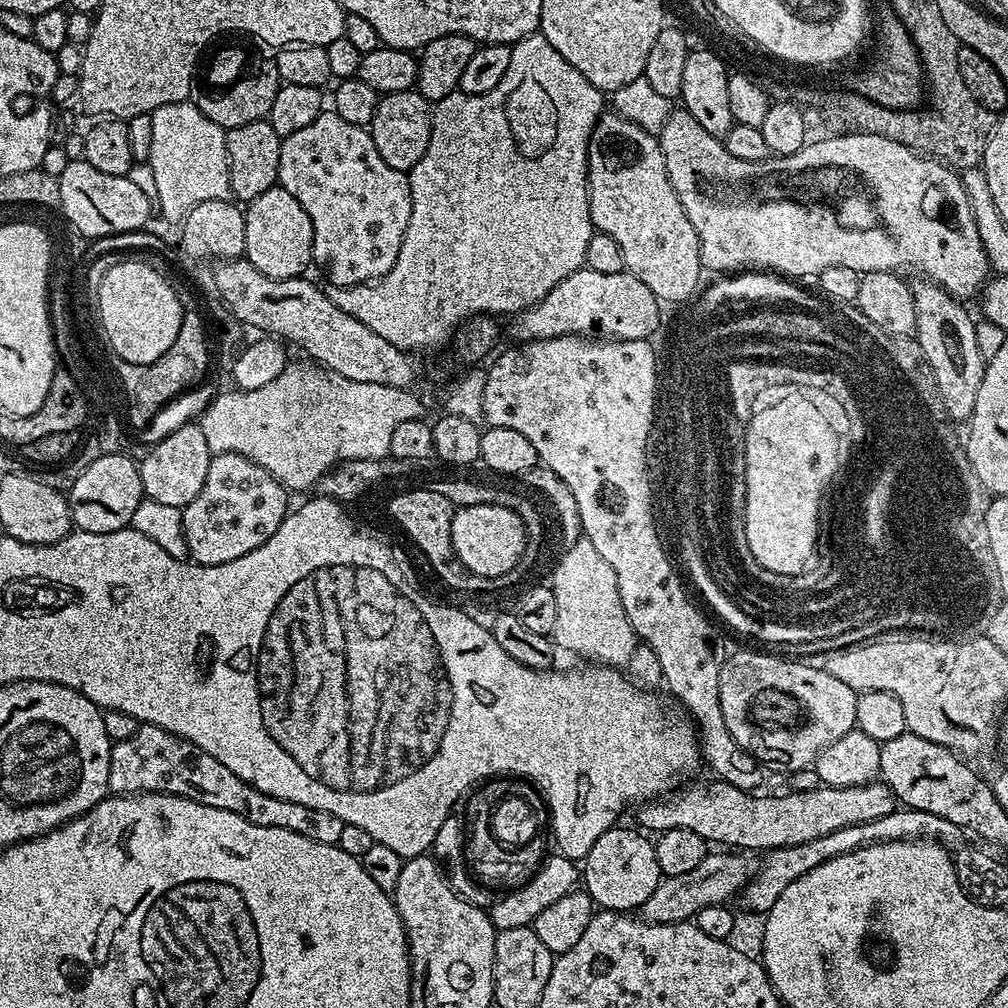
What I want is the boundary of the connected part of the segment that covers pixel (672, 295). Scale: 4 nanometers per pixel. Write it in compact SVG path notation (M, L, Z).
M615 110L605 111L600 117L588 143L588 201L593 229L610 234L618 242L625 269L646 282L657 300L688 302L697 295L702 273L700 239L694 226L690 226L690 218L686 218L686 210L682 210L670 174L666 174L666 158L662 158L659 139Z

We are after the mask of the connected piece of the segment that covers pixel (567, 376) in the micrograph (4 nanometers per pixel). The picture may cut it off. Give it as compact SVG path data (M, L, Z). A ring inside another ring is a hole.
M555 336L554 338L546 338L545 340L520 342L512 347L516 348L506 349L484 372L484 389L482 390L484 424L489 428L518 430L518 434L523 434L530 442L530 446L534 446L539 463L552 470L570 488L577 502L578 514L581 515L583 535L592 543L594 550L598 550L598 554L602 554L602 558L606 558L606 562L610 562L610 566L618 578L618 594L620 595L622 606L626 610L626 618L630 622L630 626L643 643L645 640L652 647L652 652L656 655L657 662L660 663L660 672L664 675L664 680L668 683L669 690L689 708L687 711L696 725L703 763L705 765L709 764L716 771L713 773L730 786L740 788L743 792L747 793L759 789L756 787L763 782L765 769L756 757L746 750L742 750L742 746L738 746L738 742L734 742L730 730L726 730L726 718L722 718L720 675L722 674L725 657L723 655L720 656L720 636L716 633L715 626L688 601L688 596L684 593L684 584L680 581L679 574L672 569L672 560L668 557L668 552L664 549L663 542L660 541L660 532L656 529L657 517L654 514L632 514L632 532L624 532L624 546L614 546L614 496L612 496L614 488L618 488L618 492L624 492L624 490L626 492L630 492L630 490L634 490L634 492L654 492L653 482L648 481L648 439L652 436L652 419L658 416L658 407L652 402L652 357L655 355L655 351L651 349L646 340L641 340L639 343L623 344L620 340L589 338L587 336Z

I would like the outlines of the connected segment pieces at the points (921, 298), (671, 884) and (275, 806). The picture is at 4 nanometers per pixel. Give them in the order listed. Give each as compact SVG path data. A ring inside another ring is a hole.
M935 282L920 283L924 284L919 285L917 283L912 289L914 294L914 312L916 314L915 343L922 350L926 362L930 362L930 370L934 370L934 378L941 380L948 389L948 395L946 396L948 410L950 407L953 408L955 412L959 412L965 420L969 421L972 418L974 402L978 402L978 386L982 386L986 363L982 350L978 350L977 321L972 321L971 314L960 305L963 303L957 297L951 296L939 284Z
M712 850L702 858L702 862L698 862L698 866L694 866L694 870L686 870L686 874L664 876L654 890L654 894L650 894L650 898L646 898L646 902L640 905L638 909L640 919L651 924L683 924L695 918L703 907L714 906L715 904L723 905L730 901L728 899L735 892L737 895L744 885L756 875L757 861L752 861L748 856L751 855L740 850Z
M141 724L131 738L122 738L113 743L108 790L118 796L161 792L190 798L194 802L202 802L202 806L230 810L230 814L238 814L238 818L246 818L246 822L254 826L294 830L294 834L302 834L302 838L323 844L336 845L344 825L342 818L330 814L330 810L314 810L314 806L302 806L299 802L286 802L286 798L274 798L274 794L262 794L262 790L226 770L218 758L206 754L206 750L194 746L194 742L153 724Z

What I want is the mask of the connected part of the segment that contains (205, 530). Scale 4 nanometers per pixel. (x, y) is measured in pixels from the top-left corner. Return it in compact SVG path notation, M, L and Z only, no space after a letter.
M215 453L198 498L182 510L189 557L197 564L218 566L222 562L234 562L234 558L242 558L250 550L258 550L282 526L290 511L288 497L289 490L258 462L243 454Z

